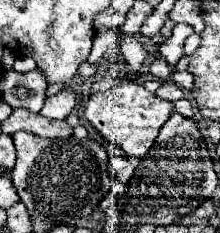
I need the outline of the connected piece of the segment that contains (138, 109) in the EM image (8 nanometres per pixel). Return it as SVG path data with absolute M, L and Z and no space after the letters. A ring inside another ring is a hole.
M123 81L115 89L91 95L85 105L85 117L99 133L103 133L103 137L115 141L127 155L143 157L153 147L159 129L173 115L173 109L173 103L149 93L143 85L137 85L135 81Z

